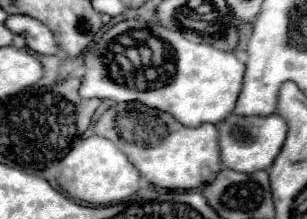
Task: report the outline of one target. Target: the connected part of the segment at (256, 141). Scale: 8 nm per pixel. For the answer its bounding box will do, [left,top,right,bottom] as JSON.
[216,113,288,173]

